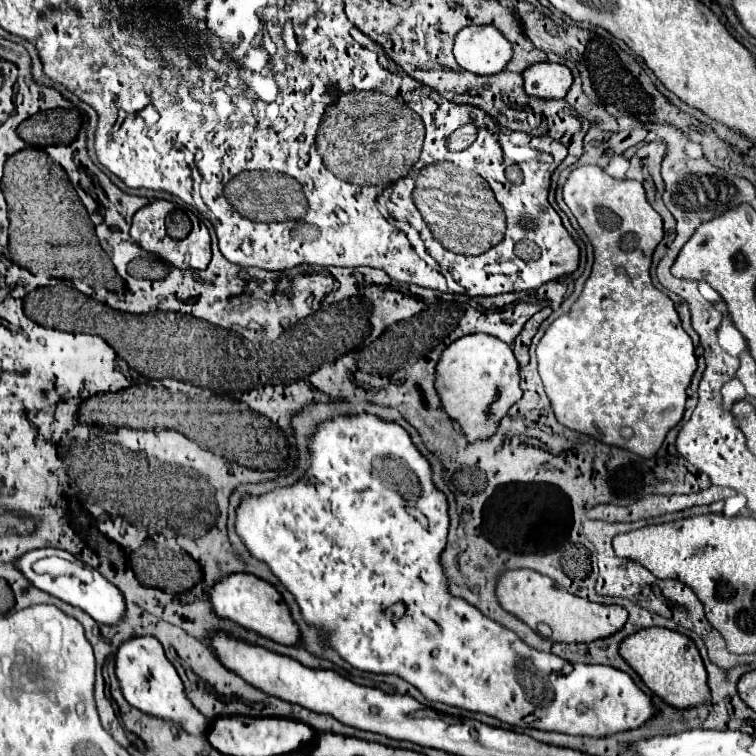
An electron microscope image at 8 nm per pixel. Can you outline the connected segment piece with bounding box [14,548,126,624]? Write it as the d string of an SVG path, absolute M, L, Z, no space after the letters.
M40 548L40 550L30 550L30 552L22 554L20 558L16 558L16 560L14 560L14 568L16 568L26 580L30 580L36 588L40 588L42 592L52 594L52 596L56 596L56 598L60 598L60 600L64 600L64 602L68 602L68 604L84 610L84 612L90 614L96 622L100 622L100 624L116 624L116 622L120 622L120 616L122 616L126 604L124 604L124 598L122 598L120 590L118 590L114 584L110 584L106 578L102 578L96 570L92 570L92 582L90 582L90 584L84 584L78 576L58 576L58 578L54 578L54 576L50 576L50 574L36 574L36 572L32 570L32 562L36 562L36 560L40 560L40 558L46 558L46 556L58 556L58 558L62 558L62 560L72 562L74 566L84 566L78 558L74 558L74 556L72 556L70 552L66 552L66 550Z

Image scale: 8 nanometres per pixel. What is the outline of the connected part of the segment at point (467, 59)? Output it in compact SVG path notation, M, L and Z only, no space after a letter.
M466 26L456 34L452 54L472 74L498 74L510 62L512 46L494 26Z

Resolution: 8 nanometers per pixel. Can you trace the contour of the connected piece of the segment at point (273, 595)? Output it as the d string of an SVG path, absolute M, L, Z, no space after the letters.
M232 574L220 580L212 588L210 600L216 614L222 618L230 618L248 630L254 630L266 638L272 638L278 644L286 644L286 646L300 644L300 628L292 620L290 608L284 604L280 592L270 582L254 574Z

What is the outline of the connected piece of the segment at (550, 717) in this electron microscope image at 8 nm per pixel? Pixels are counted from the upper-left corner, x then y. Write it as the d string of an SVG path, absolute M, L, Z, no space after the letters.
M362 414L362 416L338 416L330 422L318 424L316 434L310 440L310 452L312 452L312 468L306 472L306 476L300 480L304 484L304 504L308 504L308 512L312 508L320 508L320 520L312 516L312 524L308 524L308 512L304 512L304 536L300 532L292 532L292 544L288 548L304 548L304 560L300 560L300 572L308 576L308 580L316 580L316 564L308 564L308 560L316 560L316 552L320 552L320 564L324 568L332 568L332 580L324 580L324 584L332 584L332 608L304 608L304 596L294 596L296 602L300 604L302 616L308 624L318 626L324 634L322 638L354 668L364 670L364 672L374 672L374 674L396 674L416 686L426 700L430 702L442 702L448 706L456 706L468 712L480 712L494 716L510 726L536 726L538 730L548 730L548 732L562 732L570 736L592 736L592 738L604 738L616 732L624 730L634 730L644 726L648 720L654 718L656 708L650 700L648 694L644 694L628 674L616 668L608 668L606 665L594 664L572 664L572 670L562 670L566 666L566 660L562 660L556 654L546 654L530 648L524 644L512 630L492 622L486 616L480 616L480 610L474 606L466 604L462 598L454 598L448 592L448 580L444 576L444 570L440 566L440 552L446 546L446 536L448 536L450 519L448 515L448 502L442 492L436 490L430 478L430 462L418 452L418 448L412 444L410 436L406 430L402 430L394 422L384 422L372 414Z

